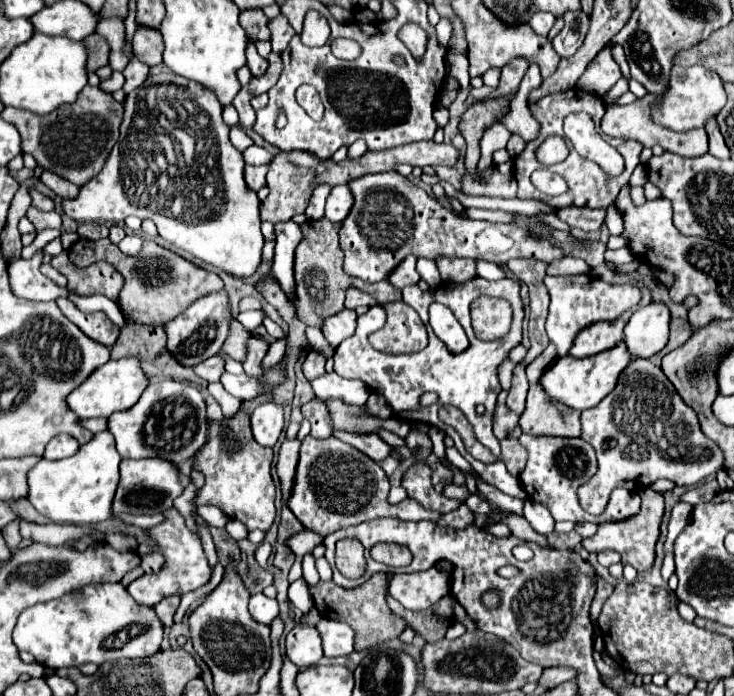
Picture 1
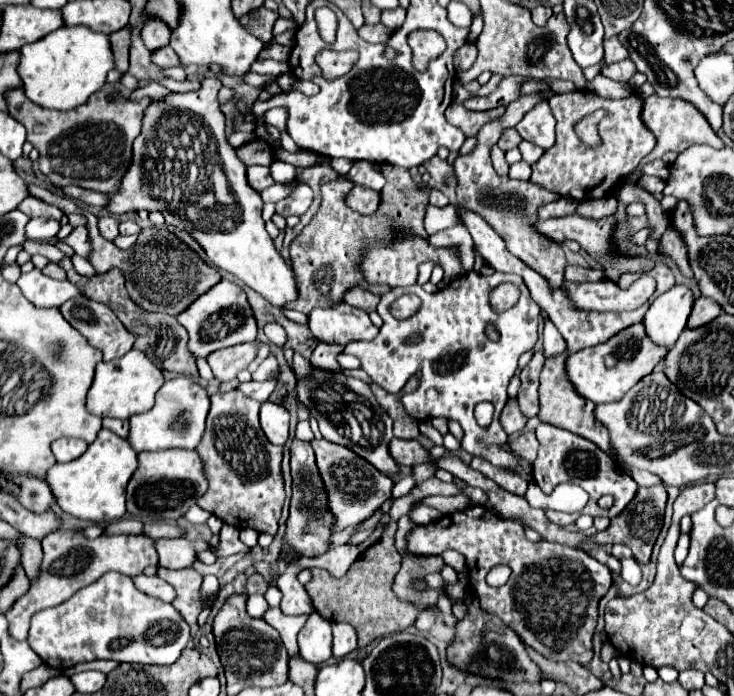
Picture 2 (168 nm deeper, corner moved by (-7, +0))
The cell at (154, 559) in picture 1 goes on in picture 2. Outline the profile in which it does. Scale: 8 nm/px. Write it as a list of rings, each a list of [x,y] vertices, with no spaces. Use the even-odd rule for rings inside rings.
[[[162,567],[158,571],[158,575],[176,589],[176,599],[172,601],[172,605],[182,613],[182,617],[194,629],[196,619],[198,619],[200,611],[204,609],[204,599],[200,595],[202,575],[194,569],[172,571],[172,569],[162,569]]]

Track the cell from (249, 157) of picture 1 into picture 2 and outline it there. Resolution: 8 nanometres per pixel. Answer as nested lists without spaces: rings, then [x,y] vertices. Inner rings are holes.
[[[274,161],[274,165],[270,165],[270,171],[276,183],[290,183],[296,179],[296,167],[282,161]]]

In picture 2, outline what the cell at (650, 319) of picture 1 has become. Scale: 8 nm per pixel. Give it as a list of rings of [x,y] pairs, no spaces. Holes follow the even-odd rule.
[[[674,285],[656,297],[644,317],[644,325],[652,341],[664,347],[672,347],[686,327],[692,305],[694,295],[686,285]]]

